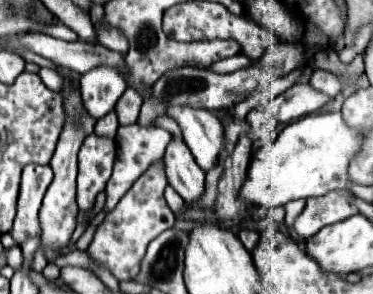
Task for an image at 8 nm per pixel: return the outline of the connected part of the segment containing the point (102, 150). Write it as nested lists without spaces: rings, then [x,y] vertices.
[[[90,134],[78,154],[78,208],[82,212],[92,212],[96,194],[106,188],[112,174],[112,164],[116,156],[116,144],[110,138],[100,138]]]

